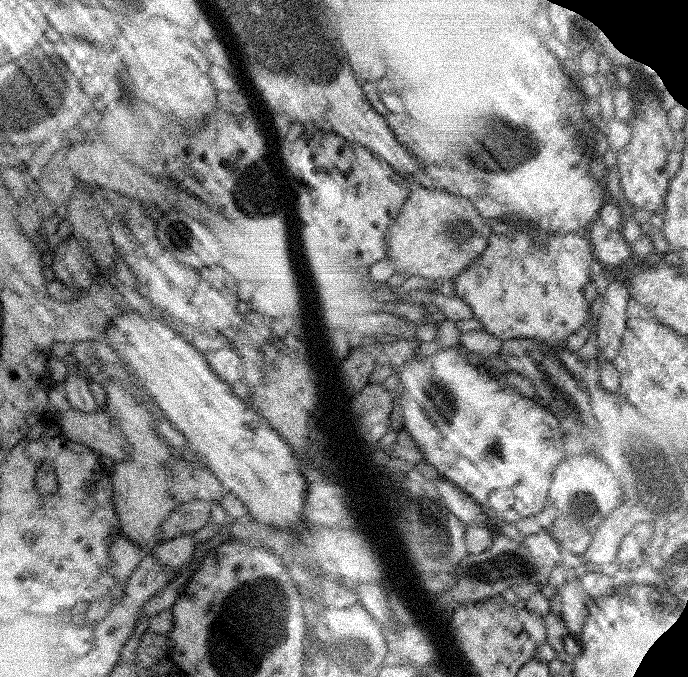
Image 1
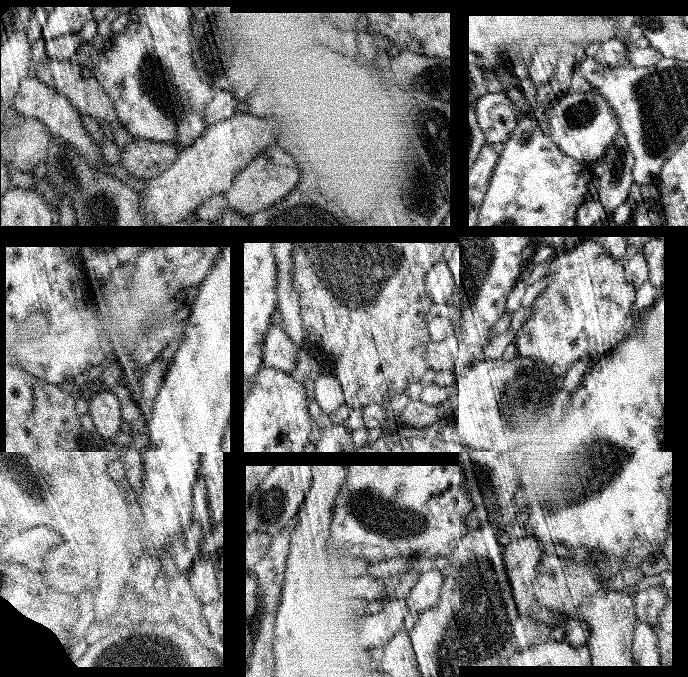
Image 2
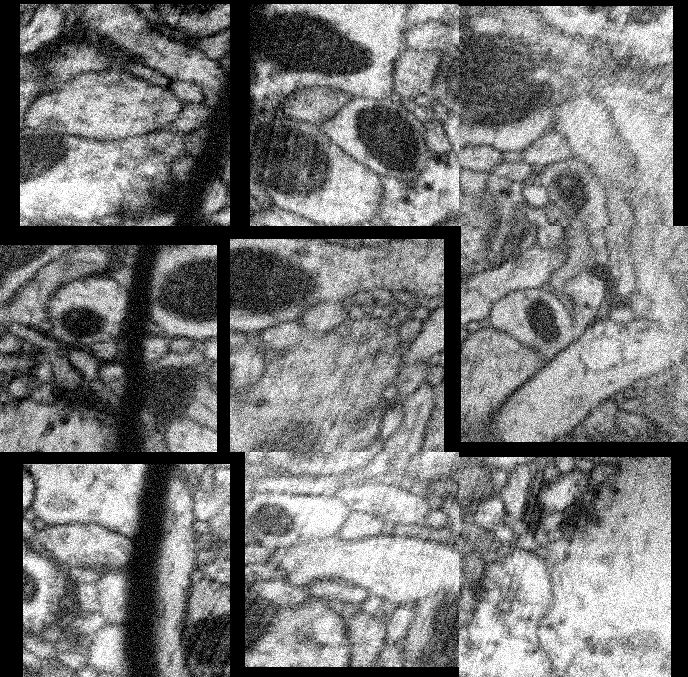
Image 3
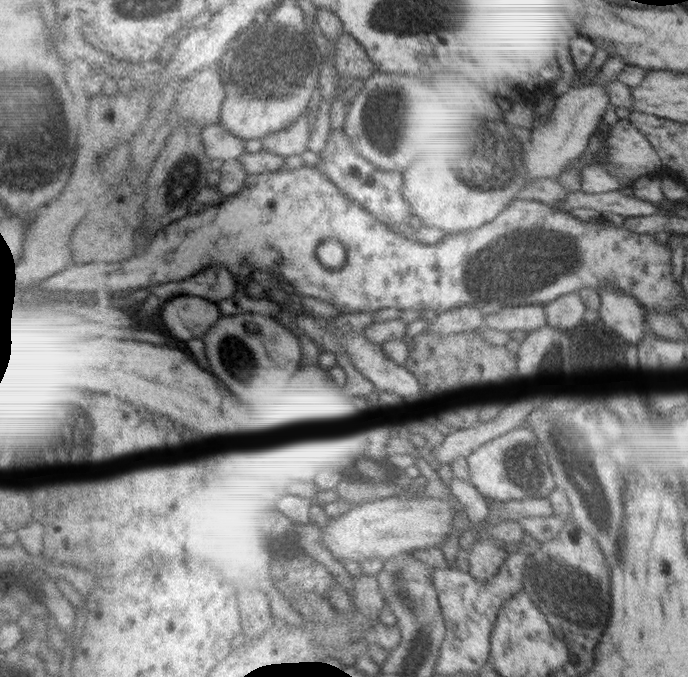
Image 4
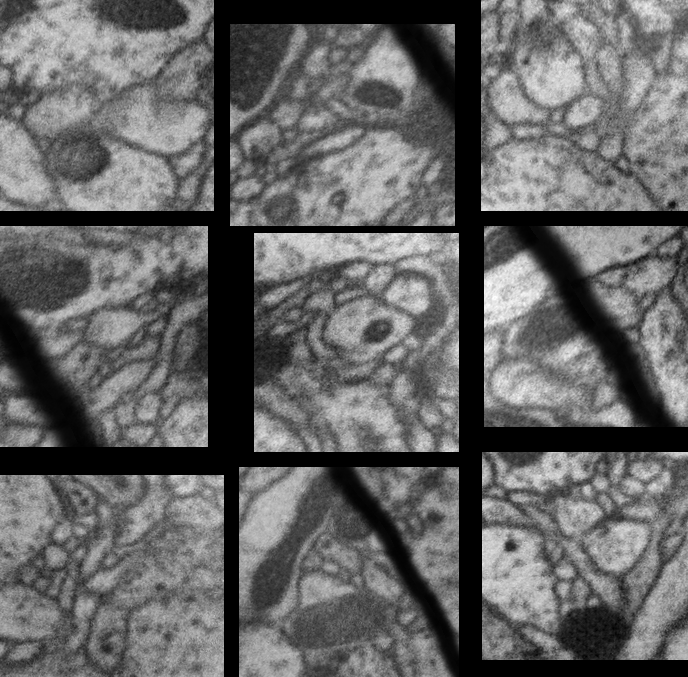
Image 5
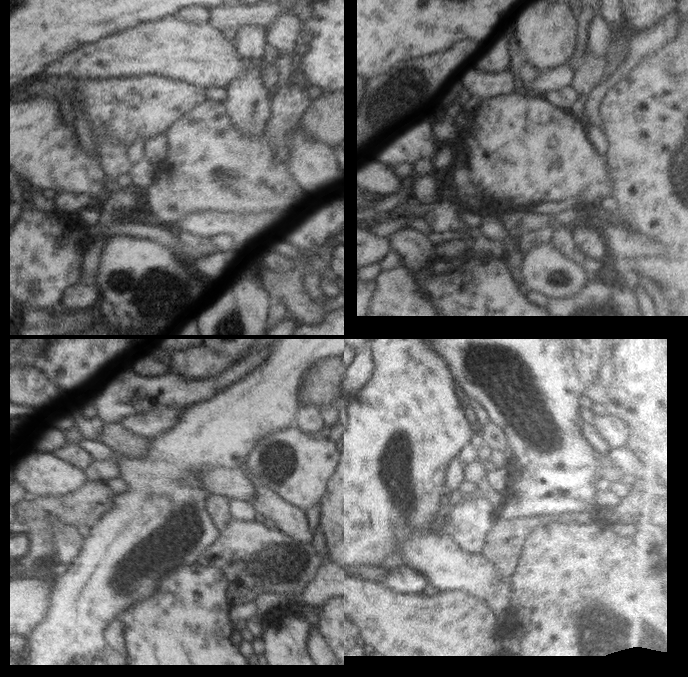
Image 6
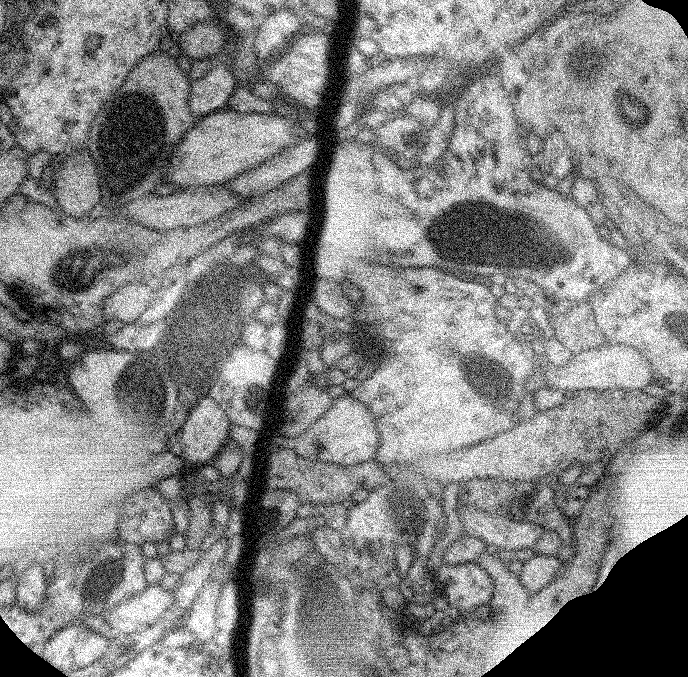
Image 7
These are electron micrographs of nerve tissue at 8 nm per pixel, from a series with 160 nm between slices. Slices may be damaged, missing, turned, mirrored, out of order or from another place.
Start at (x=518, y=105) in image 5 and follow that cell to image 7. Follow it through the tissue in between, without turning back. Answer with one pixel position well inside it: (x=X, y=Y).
(x=205, y=39)

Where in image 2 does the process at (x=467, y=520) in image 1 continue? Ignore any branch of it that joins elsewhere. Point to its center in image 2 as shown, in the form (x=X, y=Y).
(x=476, y=180)

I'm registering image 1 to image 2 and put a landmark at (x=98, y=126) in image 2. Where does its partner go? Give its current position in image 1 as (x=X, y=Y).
(x=147, y=616)

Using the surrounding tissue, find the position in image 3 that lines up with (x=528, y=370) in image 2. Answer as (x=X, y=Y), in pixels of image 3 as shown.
(x=257, y=168)

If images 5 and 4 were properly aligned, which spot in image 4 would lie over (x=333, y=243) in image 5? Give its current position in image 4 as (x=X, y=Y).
(x=262, y=255)

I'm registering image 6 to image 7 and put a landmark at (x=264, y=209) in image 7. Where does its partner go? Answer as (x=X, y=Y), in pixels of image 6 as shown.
(x=375, y=206)

